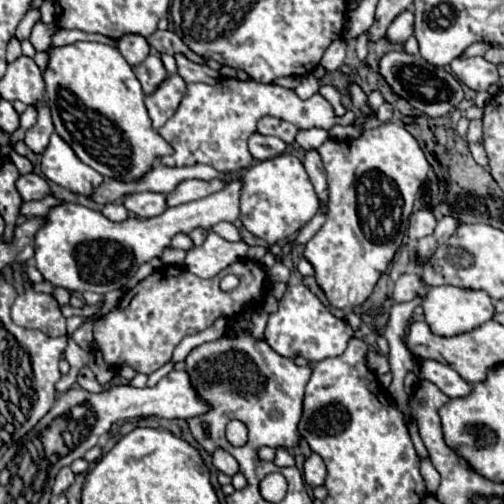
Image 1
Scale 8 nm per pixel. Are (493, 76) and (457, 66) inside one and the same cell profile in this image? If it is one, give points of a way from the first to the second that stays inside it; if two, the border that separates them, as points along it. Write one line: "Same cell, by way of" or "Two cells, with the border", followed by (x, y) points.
Same cell, by way of (475, 73)

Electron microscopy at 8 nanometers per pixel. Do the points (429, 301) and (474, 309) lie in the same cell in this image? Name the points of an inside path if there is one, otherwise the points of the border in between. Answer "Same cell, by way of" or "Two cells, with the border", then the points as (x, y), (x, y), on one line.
Same cell, by way of (451, 305)

